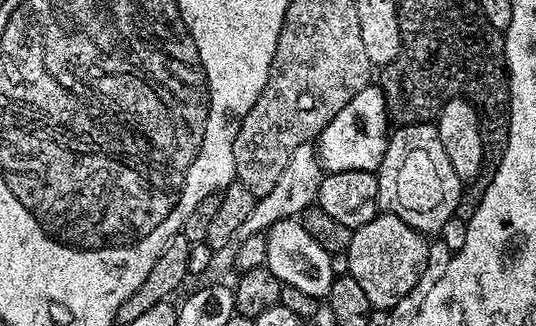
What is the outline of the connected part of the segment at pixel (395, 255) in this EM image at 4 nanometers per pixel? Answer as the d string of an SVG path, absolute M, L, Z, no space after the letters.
M378 214L352 233L348 247L348 275L362 286L366 298L370 298L373 308L392 308L420 281L420 275L429 264L429 241L425 233L416 232L402 218Z

